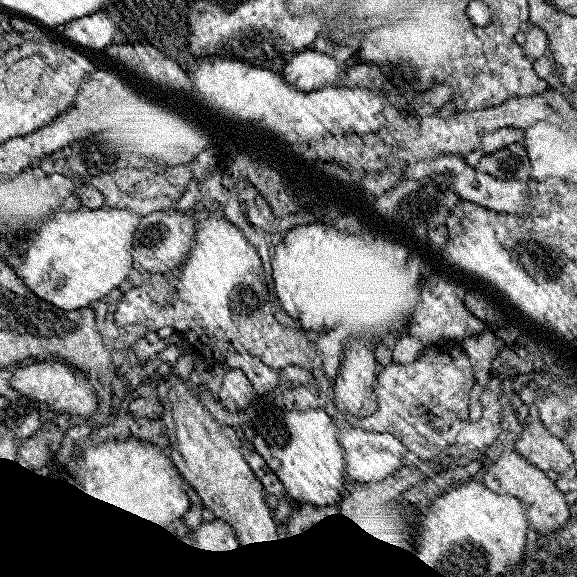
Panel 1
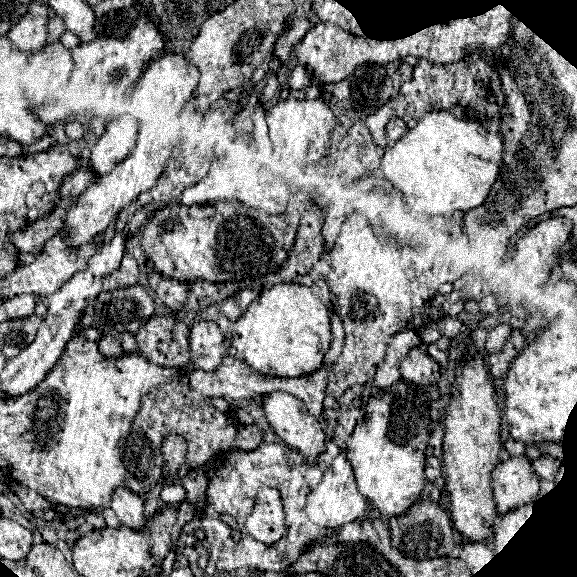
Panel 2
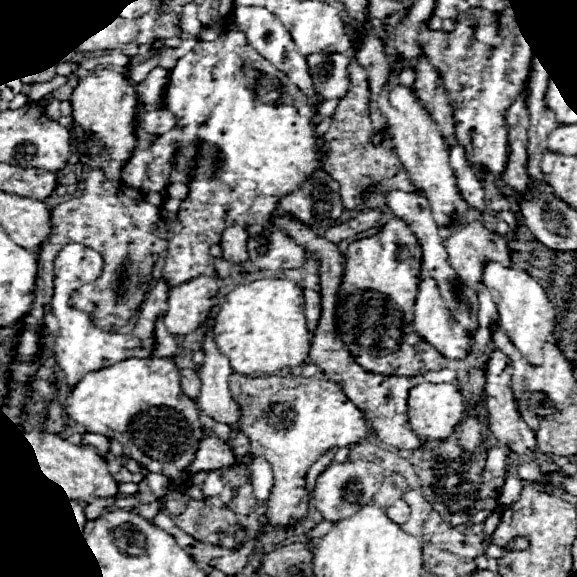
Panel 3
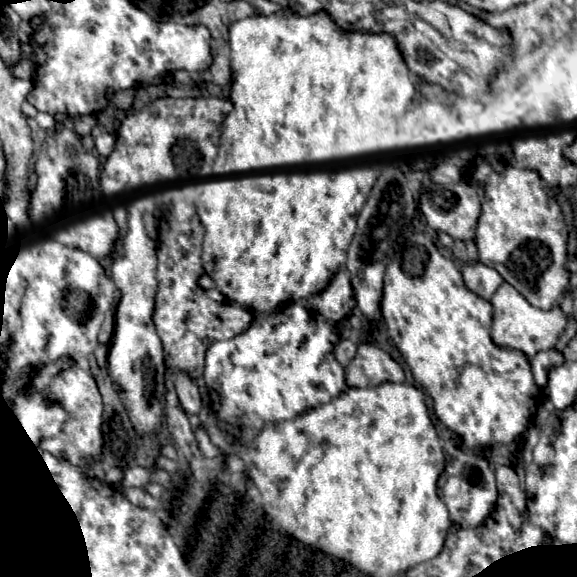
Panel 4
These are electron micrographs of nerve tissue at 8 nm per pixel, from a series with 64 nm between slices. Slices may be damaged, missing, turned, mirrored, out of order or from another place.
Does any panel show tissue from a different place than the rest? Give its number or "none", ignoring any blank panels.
4

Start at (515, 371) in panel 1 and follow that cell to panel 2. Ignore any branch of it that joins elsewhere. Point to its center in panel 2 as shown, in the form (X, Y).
(104, 558)

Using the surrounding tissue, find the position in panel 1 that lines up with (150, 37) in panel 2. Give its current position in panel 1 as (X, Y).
(206, 29)

